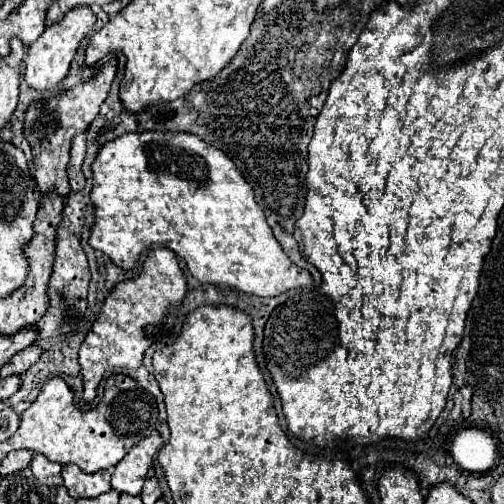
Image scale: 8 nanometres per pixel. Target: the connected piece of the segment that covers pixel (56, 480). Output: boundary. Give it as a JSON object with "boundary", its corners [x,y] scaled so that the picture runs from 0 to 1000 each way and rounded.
{"boundary":[[[69,901],[65,917],[62,917],[65,944],[89,964],[121,964],[125,960],[121,929],[125,929],[121,921],[109,921],[109,917],[93,913],[85,901]]]}

